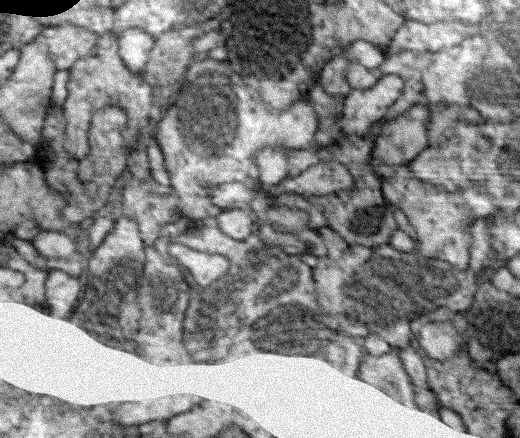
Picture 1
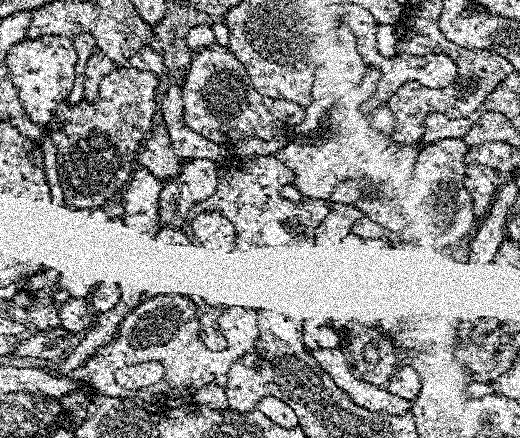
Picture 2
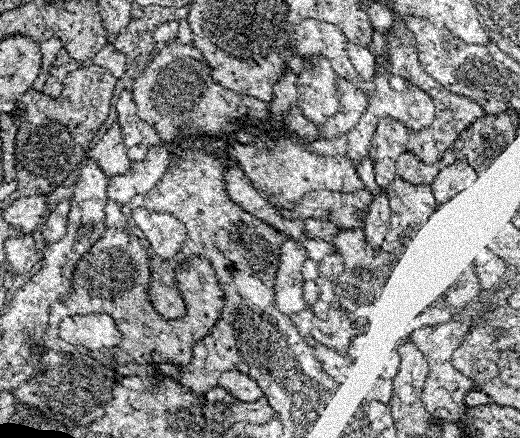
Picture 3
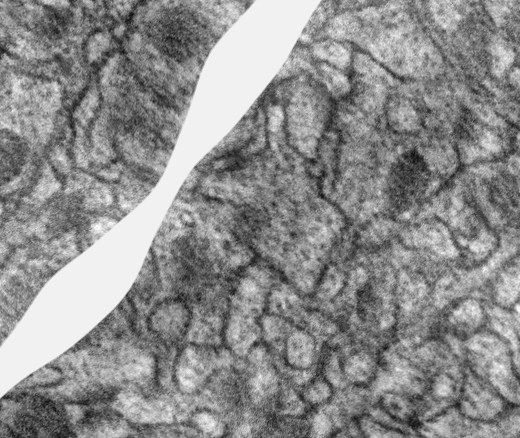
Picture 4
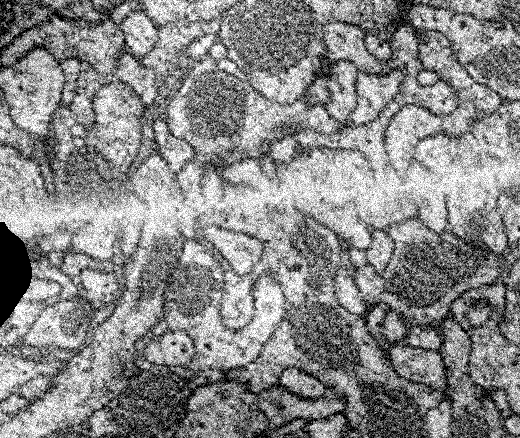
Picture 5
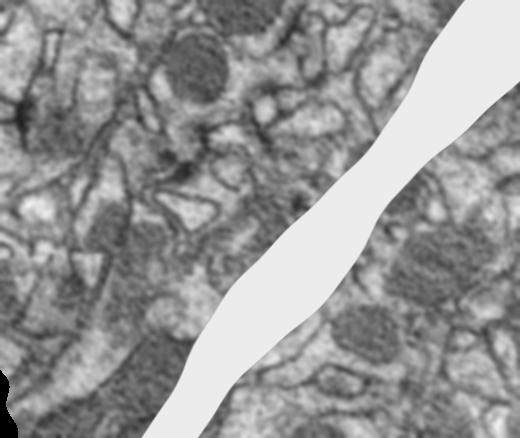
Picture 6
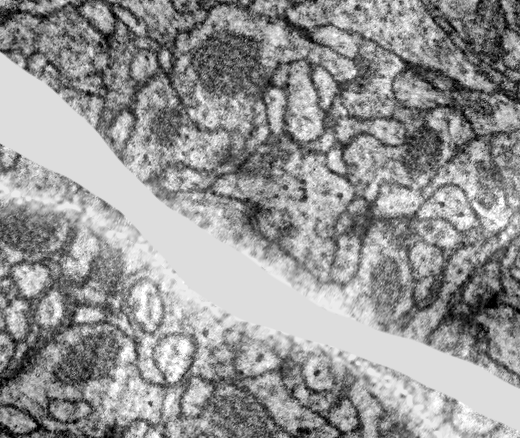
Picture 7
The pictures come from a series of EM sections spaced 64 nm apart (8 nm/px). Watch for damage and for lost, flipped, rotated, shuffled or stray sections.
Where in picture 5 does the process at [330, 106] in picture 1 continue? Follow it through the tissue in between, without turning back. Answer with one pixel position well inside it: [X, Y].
[318, 93]

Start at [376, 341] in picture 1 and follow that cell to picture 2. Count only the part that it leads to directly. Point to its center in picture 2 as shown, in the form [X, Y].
[404, 383]

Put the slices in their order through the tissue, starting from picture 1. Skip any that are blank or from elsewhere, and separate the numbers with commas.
1, 6, 5, 3, 2, 7, 4

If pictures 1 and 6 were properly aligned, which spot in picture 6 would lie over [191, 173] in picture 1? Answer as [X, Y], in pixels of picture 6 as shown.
[185, 117]

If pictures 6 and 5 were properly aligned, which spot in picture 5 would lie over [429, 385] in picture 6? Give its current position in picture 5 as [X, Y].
[382, 384]

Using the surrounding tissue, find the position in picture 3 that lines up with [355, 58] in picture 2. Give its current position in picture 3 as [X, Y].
[334, 83]

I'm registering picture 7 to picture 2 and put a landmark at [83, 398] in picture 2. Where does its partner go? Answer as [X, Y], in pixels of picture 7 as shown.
[18, 428]

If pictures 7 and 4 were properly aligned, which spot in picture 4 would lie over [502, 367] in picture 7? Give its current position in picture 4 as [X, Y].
[490, 390]

